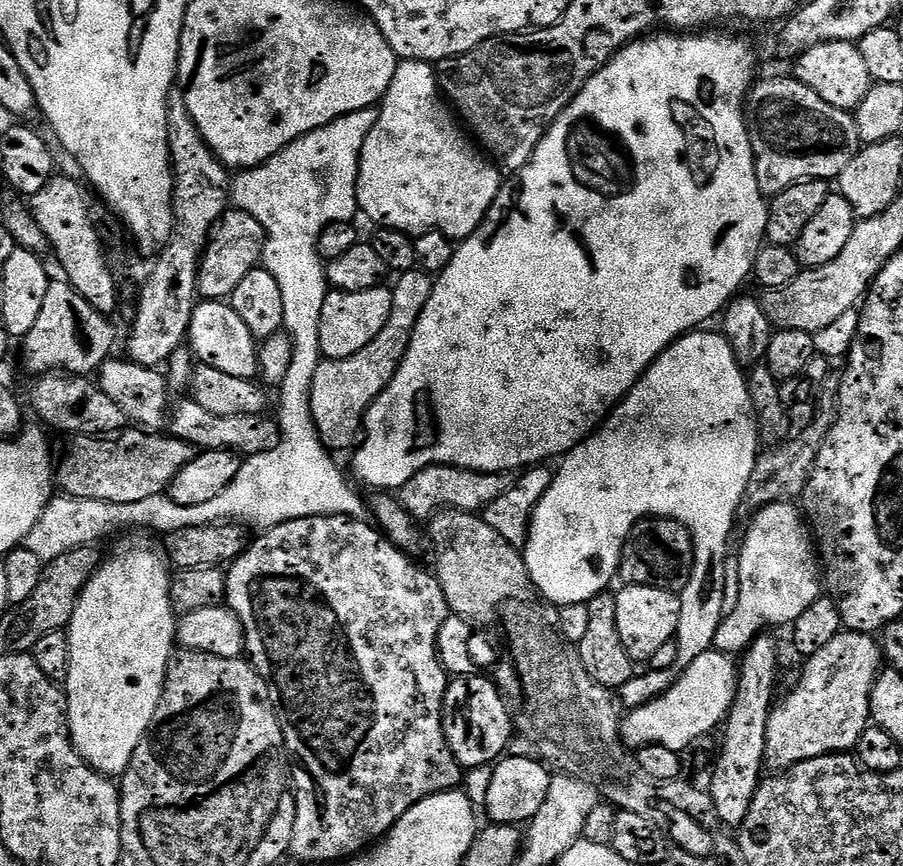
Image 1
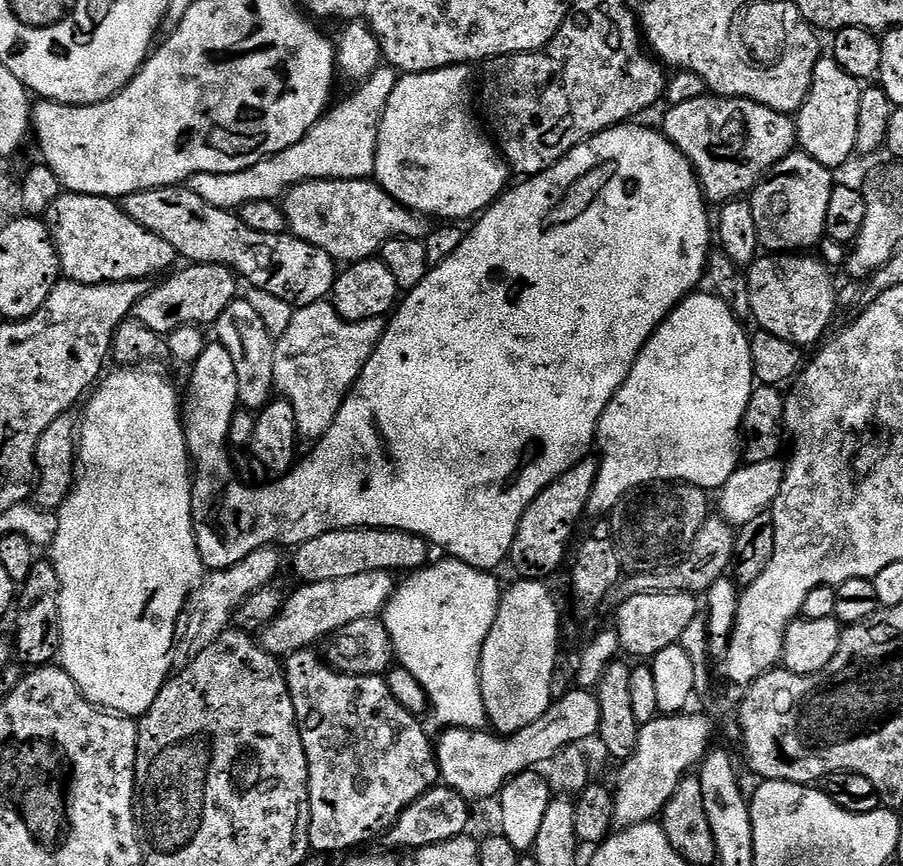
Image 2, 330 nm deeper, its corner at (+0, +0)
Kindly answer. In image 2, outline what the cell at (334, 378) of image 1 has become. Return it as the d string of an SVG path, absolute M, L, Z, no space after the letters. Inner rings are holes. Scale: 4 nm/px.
M319 300L317 304L293 311L286 334L276 340L272 383L275 391L290 402L296 431L303 439L305 436L309 442L315 442L330 430L370 354L374 354L385 327L386 320L382 316L343 320L328 300Z

